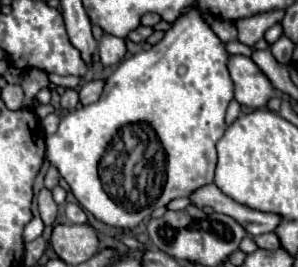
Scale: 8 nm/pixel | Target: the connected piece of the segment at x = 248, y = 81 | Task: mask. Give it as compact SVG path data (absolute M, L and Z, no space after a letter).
M232 55L228 61L228 71L236 85L234 99L240 105L262 109L266 107L268 99L276 97L278 91L270 83L270 79L260 71L260 67L244 55Z

